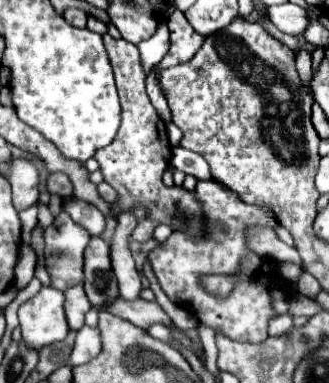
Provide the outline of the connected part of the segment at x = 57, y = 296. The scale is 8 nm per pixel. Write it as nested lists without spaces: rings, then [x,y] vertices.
[[[41,287],[41,291],[19,307],[19,323],[23,339],[41,349],[43,345],[63,341],[69,333],[65,321],[65,293],[55,287]]]

